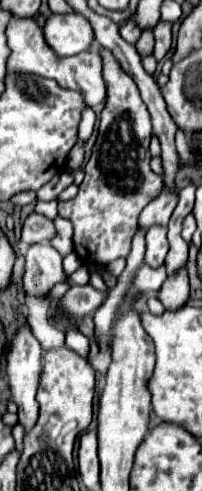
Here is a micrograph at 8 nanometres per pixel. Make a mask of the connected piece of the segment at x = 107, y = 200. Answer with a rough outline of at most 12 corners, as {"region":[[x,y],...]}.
{"region":[[102,49],[108,101],[78,195],[74,251],[128,257],[160,193],[148,109]]}

